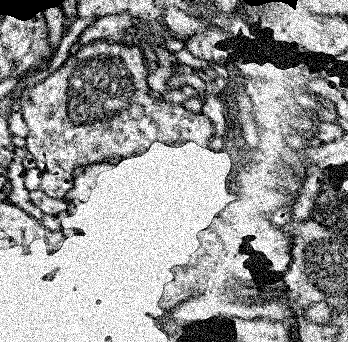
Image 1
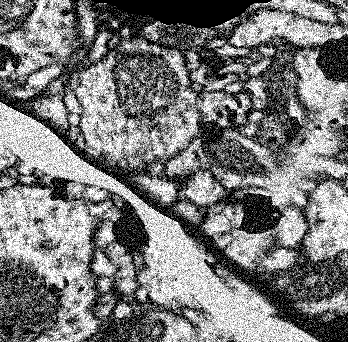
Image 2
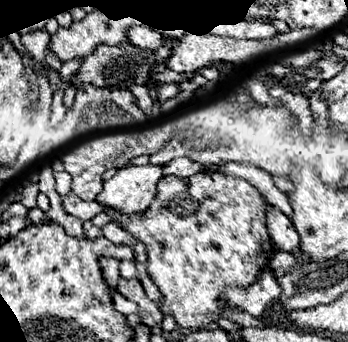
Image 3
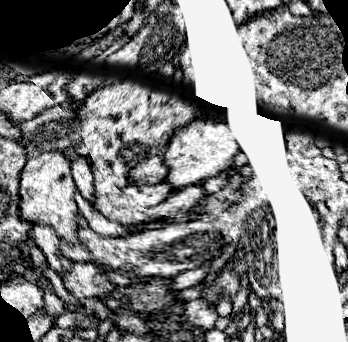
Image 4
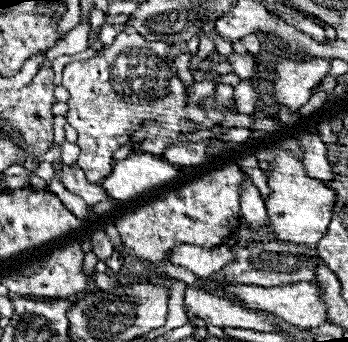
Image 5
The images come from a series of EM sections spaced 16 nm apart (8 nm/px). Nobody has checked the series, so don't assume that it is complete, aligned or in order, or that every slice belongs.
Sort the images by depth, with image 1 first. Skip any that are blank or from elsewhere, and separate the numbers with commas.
1, 2, 3, 4, 5

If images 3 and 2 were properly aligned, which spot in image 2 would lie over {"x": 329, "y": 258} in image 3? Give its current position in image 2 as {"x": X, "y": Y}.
{"x": 327, "y": 259}

